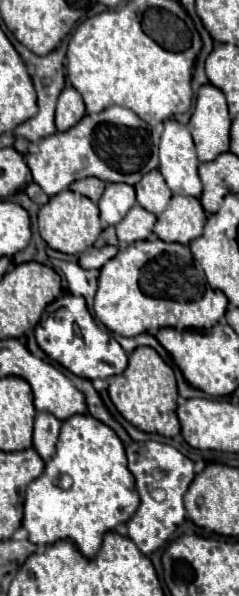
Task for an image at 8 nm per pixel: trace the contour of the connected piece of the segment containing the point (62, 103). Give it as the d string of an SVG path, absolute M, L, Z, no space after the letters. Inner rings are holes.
M67 85L61 91L59 101L57 101L57 111L55 111L57 131L65 131L65 129L73 127L73 123L77 123L77 119L81 119L81 115L85 115L83 99L73 85Z

